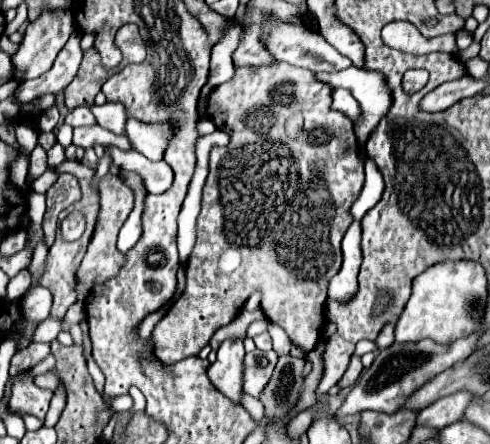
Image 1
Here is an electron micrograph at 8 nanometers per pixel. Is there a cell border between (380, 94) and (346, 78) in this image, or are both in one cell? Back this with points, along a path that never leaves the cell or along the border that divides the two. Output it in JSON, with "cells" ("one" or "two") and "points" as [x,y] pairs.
{"cells":"one","points":[[364,88]]}

